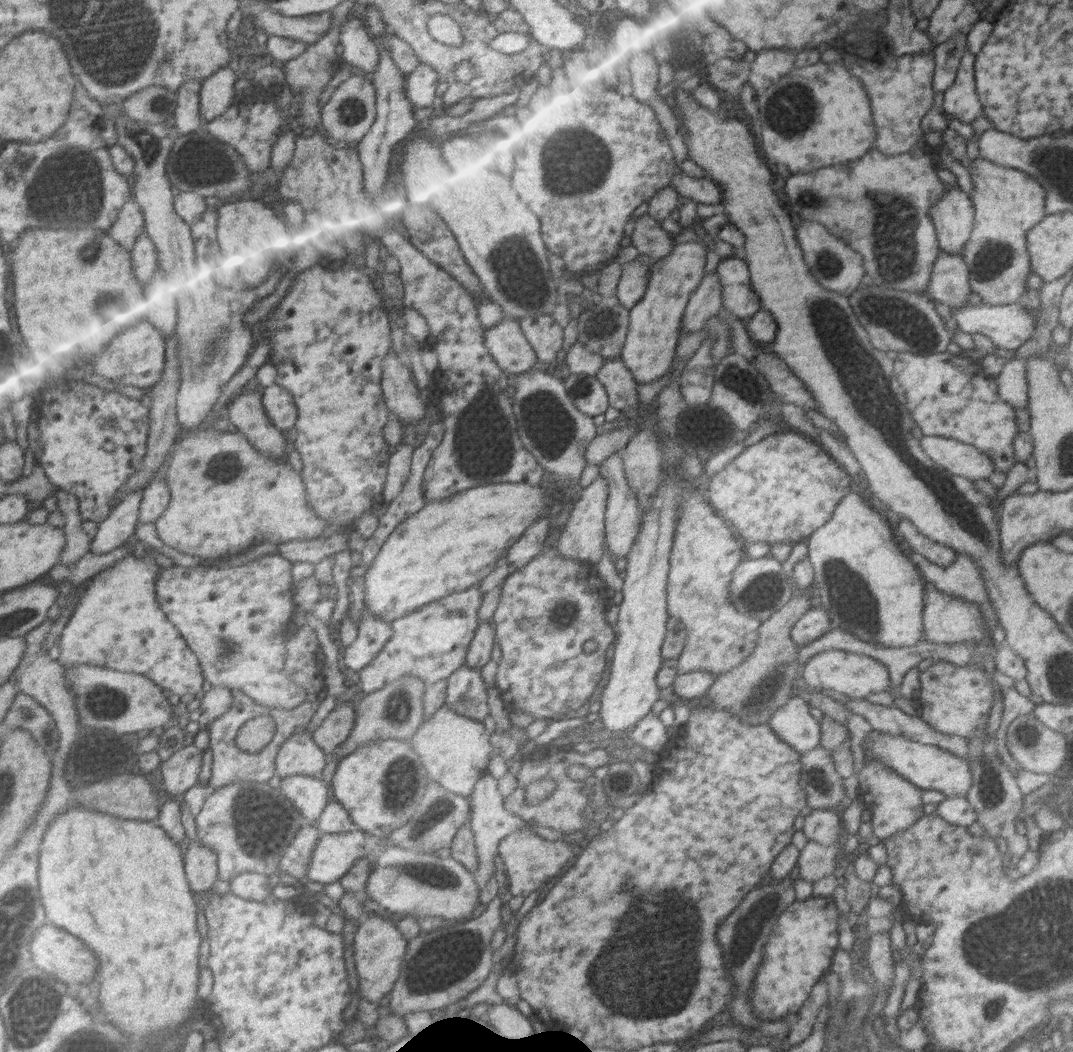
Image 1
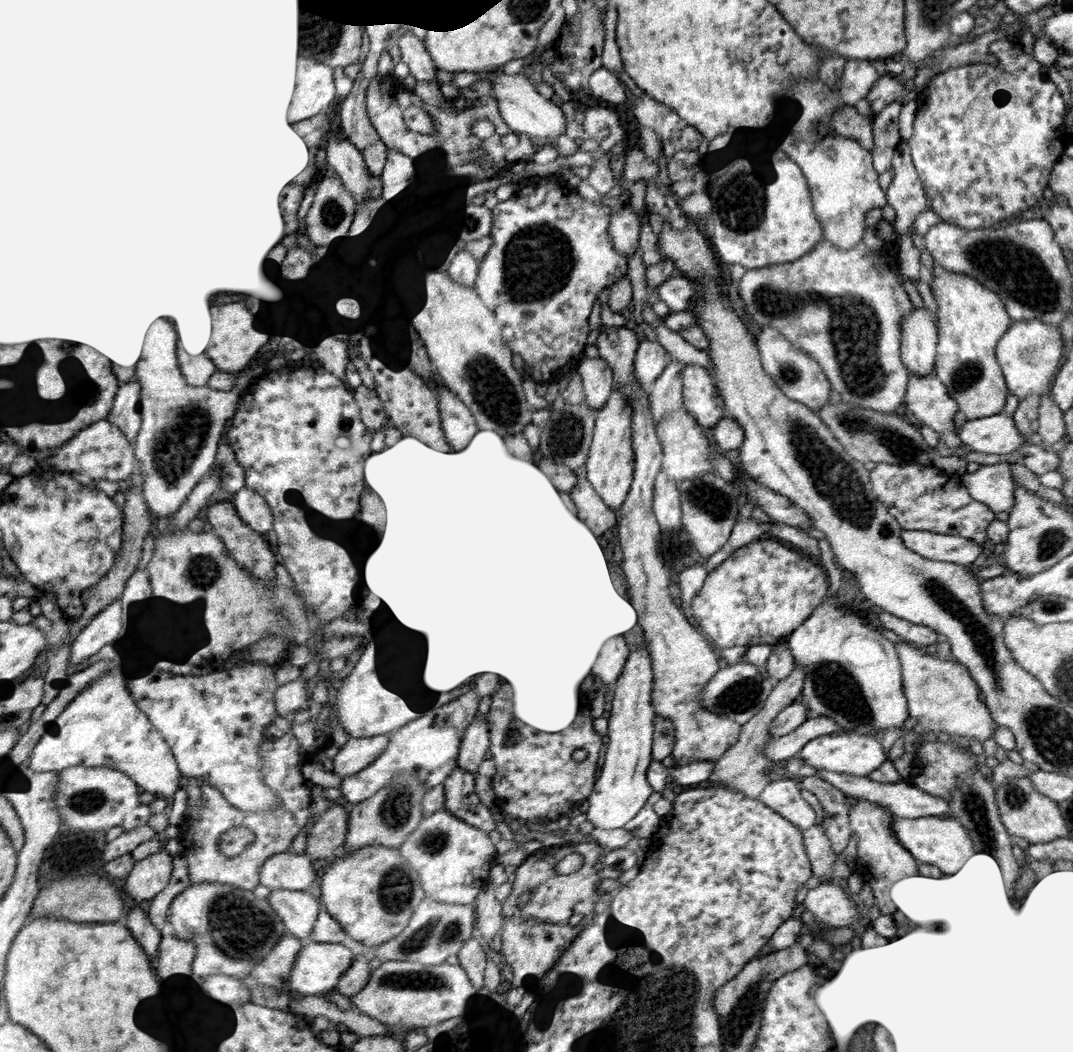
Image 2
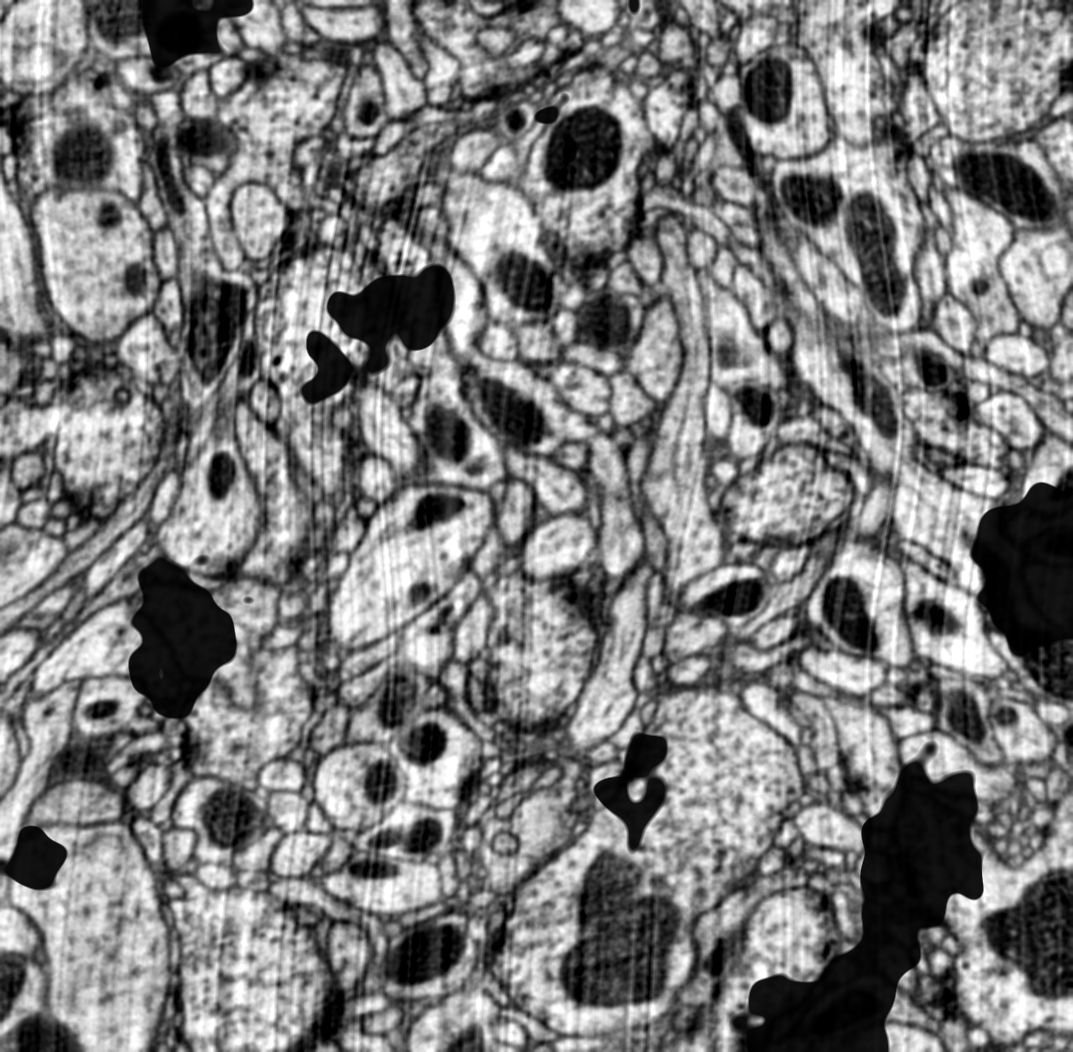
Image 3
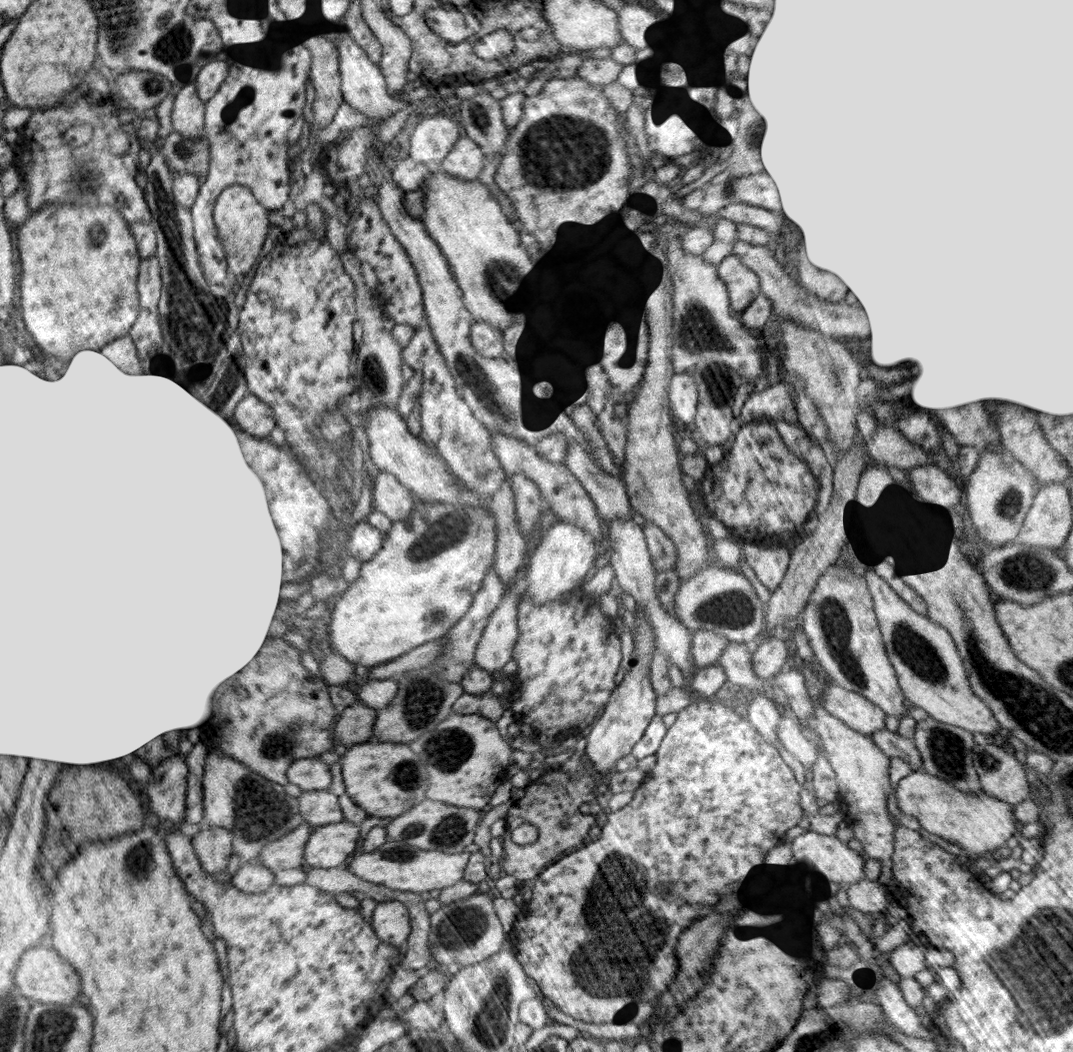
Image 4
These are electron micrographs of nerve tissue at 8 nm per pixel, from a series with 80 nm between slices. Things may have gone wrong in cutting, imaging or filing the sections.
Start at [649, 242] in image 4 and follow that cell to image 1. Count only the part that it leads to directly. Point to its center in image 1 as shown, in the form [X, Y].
[635, 277]

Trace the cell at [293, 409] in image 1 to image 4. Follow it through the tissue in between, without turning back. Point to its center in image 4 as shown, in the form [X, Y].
[255, 418]

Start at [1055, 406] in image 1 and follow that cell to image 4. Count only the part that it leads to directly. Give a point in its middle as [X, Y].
[999, 492]

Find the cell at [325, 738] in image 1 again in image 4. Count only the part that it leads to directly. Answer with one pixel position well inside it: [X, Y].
[356, 727]

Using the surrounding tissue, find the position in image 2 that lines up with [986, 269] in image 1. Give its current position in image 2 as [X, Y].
[960, 383]

